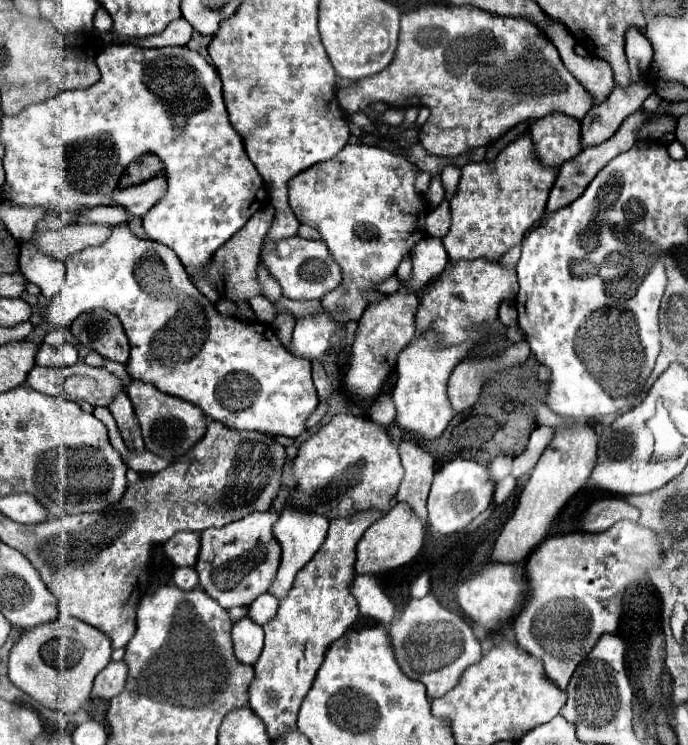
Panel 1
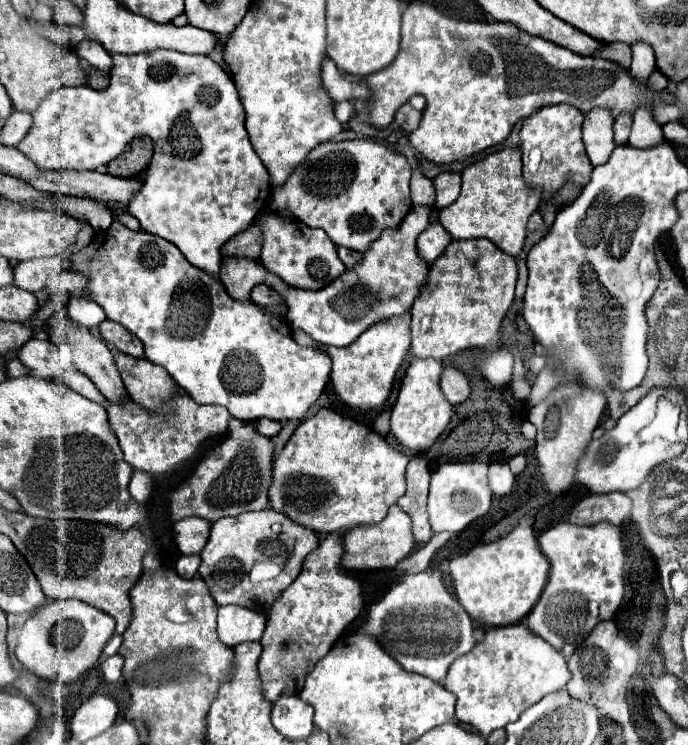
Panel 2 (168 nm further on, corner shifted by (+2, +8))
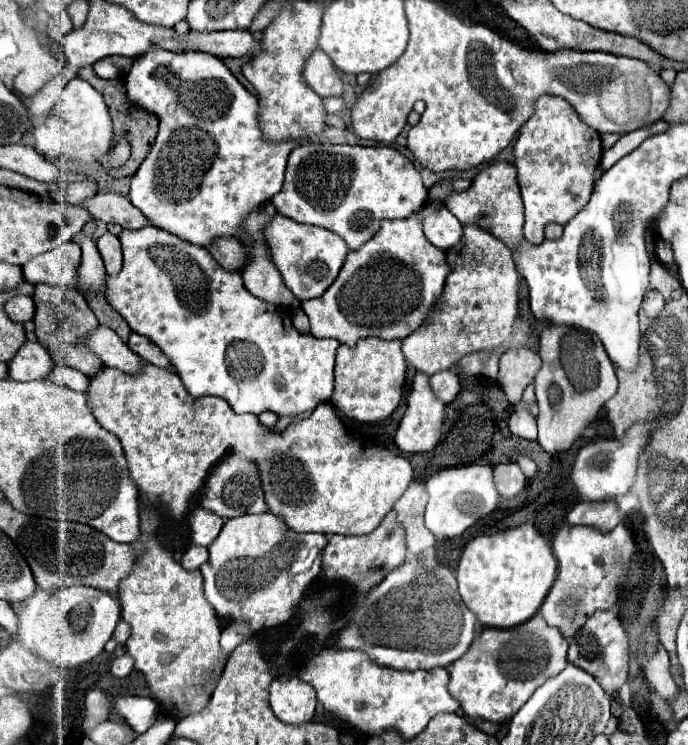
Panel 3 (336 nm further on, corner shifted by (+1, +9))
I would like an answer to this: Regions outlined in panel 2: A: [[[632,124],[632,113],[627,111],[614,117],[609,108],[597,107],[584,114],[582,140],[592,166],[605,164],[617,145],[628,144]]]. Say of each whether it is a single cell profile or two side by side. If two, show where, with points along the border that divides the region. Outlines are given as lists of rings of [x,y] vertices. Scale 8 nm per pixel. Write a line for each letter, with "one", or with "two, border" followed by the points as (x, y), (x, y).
A: two, border (614, 117), (613, 139), (617, 144)

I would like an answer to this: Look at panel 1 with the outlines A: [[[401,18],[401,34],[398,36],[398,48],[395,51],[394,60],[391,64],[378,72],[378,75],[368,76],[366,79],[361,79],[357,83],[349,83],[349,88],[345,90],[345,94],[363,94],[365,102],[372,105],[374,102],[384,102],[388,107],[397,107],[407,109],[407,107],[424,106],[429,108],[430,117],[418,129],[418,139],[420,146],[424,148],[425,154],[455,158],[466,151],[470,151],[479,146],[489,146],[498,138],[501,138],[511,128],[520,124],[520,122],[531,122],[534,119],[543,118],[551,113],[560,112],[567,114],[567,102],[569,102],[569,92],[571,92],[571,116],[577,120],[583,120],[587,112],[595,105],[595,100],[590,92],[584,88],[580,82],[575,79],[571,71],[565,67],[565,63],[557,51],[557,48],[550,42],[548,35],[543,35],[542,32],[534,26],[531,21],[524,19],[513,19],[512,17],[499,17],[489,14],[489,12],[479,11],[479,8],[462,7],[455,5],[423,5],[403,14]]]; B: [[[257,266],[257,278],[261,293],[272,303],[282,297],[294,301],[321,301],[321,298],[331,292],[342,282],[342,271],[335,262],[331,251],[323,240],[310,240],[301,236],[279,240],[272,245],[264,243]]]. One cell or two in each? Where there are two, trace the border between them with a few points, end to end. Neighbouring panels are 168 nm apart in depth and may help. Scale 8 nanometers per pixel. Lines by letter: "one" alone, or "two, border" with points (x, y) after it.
A: one
B: two, border (262, 260), (265, 269), (280, 286), (282, 296)

